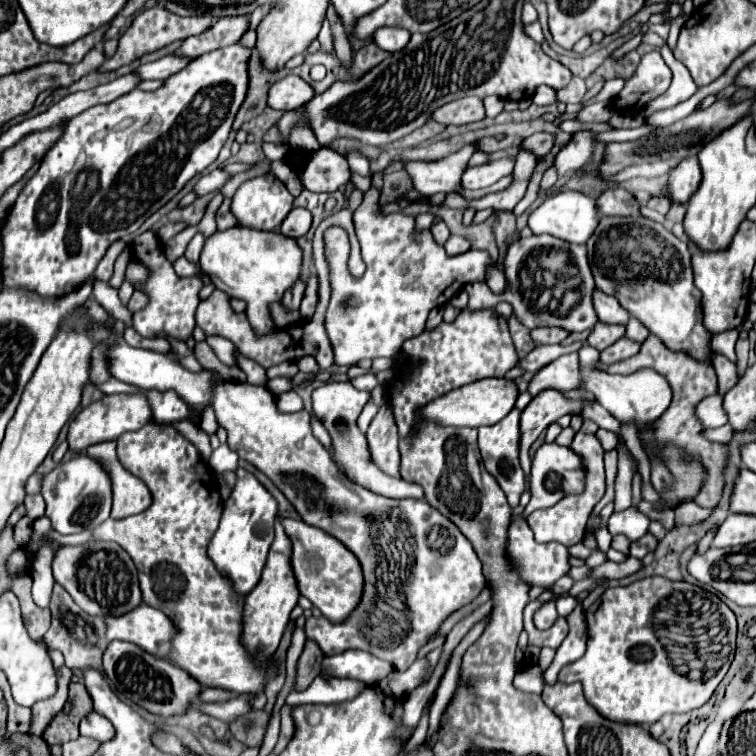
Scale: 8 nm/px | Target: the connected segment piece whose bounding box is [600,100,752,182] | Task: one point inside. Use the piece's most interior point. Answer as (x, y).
(654, 155)

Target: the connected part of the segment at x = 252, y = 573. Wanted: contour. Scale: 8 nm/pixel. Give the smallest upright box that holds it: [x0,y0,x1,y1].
[208,467,278,594]

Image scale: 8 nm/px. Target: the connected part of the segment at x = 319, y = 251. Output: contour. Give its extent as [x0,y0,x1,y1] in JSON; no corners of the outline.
[196,210,366,370]

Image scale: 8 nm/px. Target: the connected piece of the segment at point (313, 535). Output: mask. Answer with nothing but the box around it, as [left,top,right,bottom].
[280,517,364,624]

